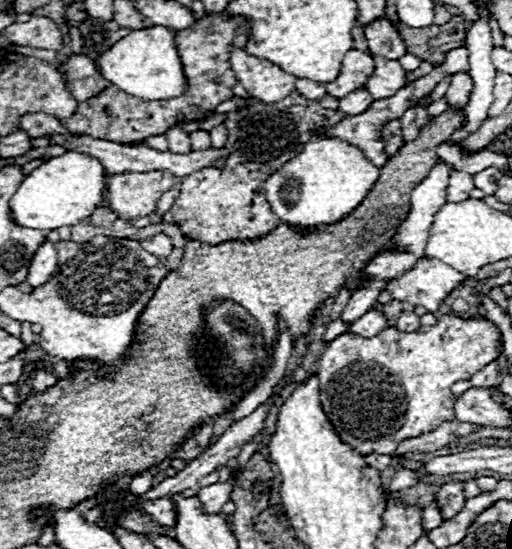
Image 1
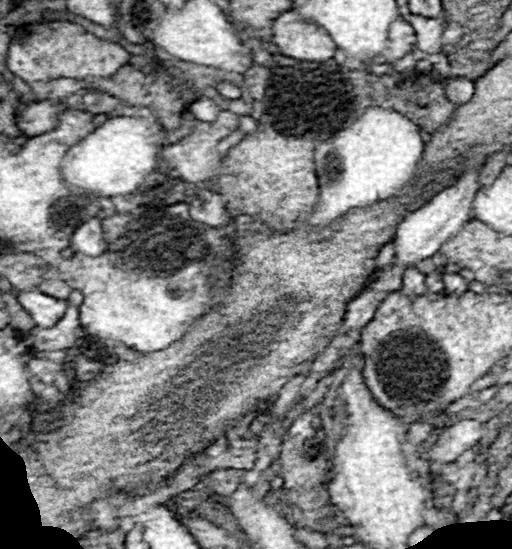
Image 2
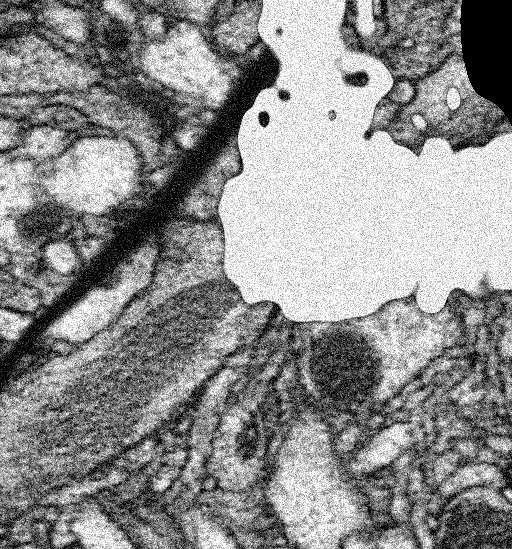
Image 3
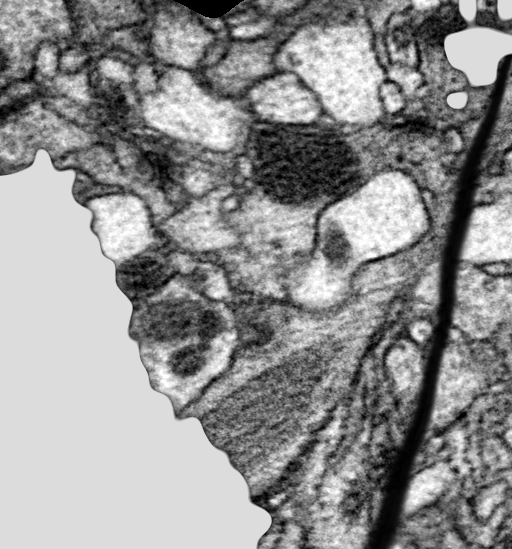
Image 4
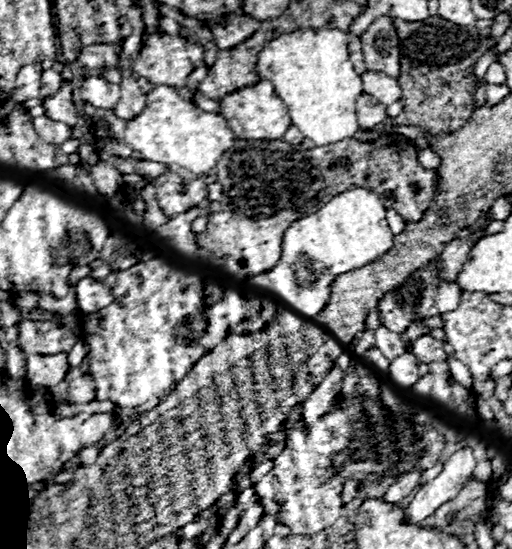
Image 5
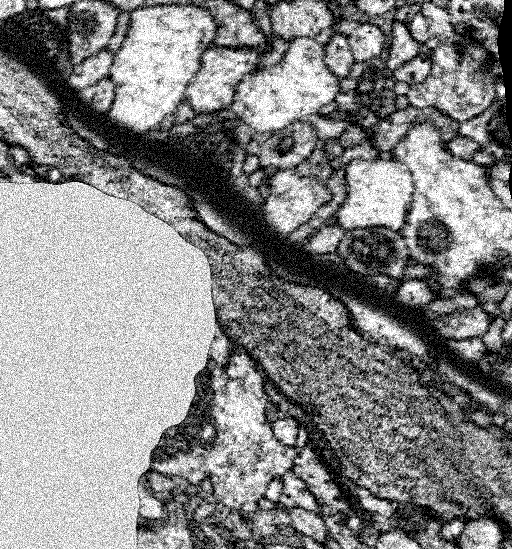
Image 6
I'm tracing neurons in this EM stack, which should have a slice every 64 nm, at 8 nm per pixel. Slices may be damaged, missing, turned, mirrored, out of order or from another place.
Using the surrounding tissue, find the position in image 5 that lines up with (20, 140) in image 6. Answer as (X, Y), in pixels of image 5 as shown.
(491, 199)

